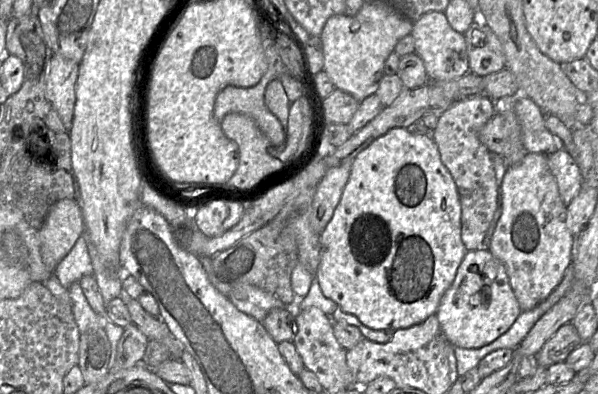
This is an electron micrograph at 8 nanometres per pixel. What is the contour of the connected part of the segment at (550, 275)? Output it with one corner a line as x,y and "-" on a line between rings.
527,152
527,154
523,157
521,161
519,161
514,165
510,165
502,181
501,193
502,193
502,213
497,222
495,230
492,234
488,249
492,253
492,255
496,257
498,260
500,260
505,266
511,288
519,303
521,310
529,311
534,309
541,302
543,302
556,289
556,287
562,281
563,276
568,267
571,267
571,263
573,261
573,245
575,237
570,233
567,227
567,206
561,199
556,180
549,168
548,154

